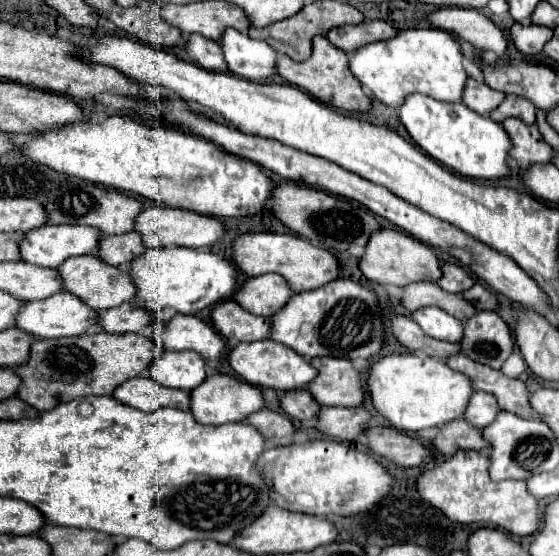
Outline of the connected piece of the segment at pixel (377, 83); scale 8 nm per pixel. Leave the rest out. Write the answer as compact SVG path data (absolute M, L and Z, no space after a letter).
M410 28L398 32L390 40L360 46L348 54L348 66L376 100L392 108L398 108L398 104L412 92L422 92L442 102L460 102L468 78L462 66L460 44L450 32L440 28Z

